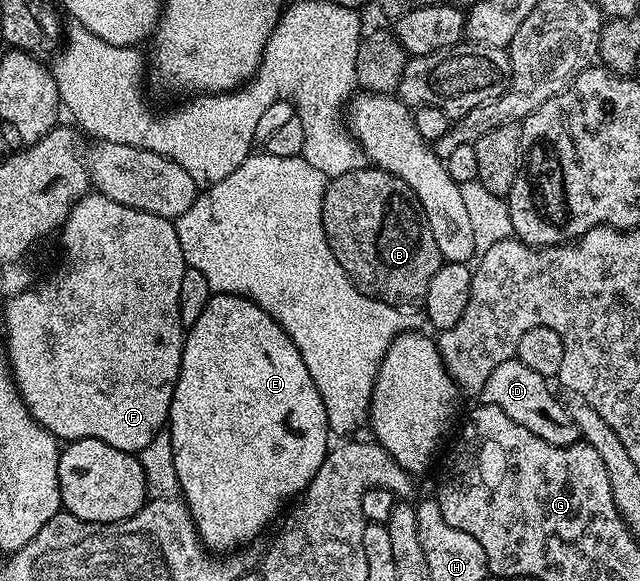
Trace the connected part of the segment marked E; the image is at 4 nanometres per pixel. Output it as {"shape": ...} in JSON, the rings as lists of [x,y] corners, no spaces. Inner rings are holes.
{"shape":[[[218,292],[206,302],[202,314],[198,314],[198,322],[187,325],[182,350],[180,373],[176,379],[176,389],[172,395],[172,405],[168,411],[167,431],[172,433],[174,446],[174,470],[178,470],[178,482],[182,499],[188,506],[192,521],[196,523],[196,533],[200,535],[200,543],[205,549],[240,550],[247,540],[252,540],[272,519],[276,511],[283,506],[284,500],[299,497],[308,483],[316,477],[317,470],[327,458],[330,451],[328,436],[330,429],[326,418],[326,406],[322,402],[322,394],[318,394],[318,386],[314,386],[314,378],[310,378],[310,370],[306,370],[306,362],[302,362],[302,354],[298,346],[282,330],[279,322],[266,310],[262,310],[253,300],[246,296],[236,296],[233,292]]]}

